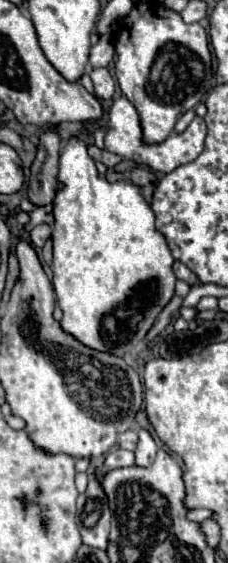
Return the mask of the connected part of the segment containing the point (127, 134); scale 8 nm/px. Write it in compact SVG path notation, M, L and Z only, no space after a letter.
M119 96L111 110L109 110L109 128L107 128L107 134L105 134L105 148L117 156L123 156L127 160L133 160L137 164L145 164L149 166L151 170L155 172L171 172L175 170L177 166L181 164L189 164L193 162L201 152L203 152L203 142L205 142L205 136L207 136L207 126L205 126L205 120L203 118L195 118L185 132L181 134L169 134L163 142L159 144L147 144L143 140L143 130L141 130L141 118L139 118L139 112L137 108L125 98L125 96Z

